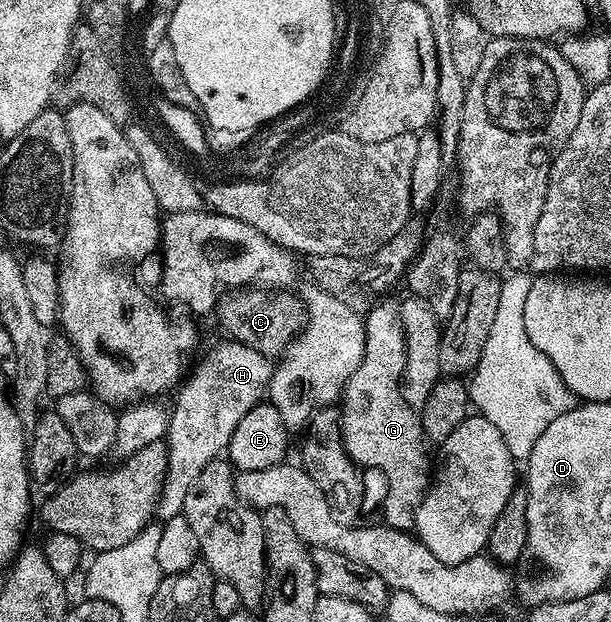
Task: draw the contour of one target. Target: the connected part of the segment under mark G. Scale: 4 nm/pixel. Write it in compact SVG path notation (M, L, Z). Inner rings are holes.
M378 301L369 308L364 316L365 321L365 348L363 349L363 361L355 373L345 383L345 390L339 400L341 413L341 436L345 452L349 458L357 464L358 468L374 467L385 474L389 482L389 492L385 495L385 519L384 522L399 531L412 532L413 522L417 516L419 505L423 497L429 491L431 482L431 463L429 467L430 444L423 433L423 425L418 408L407 405L401 396L401 378L405 368L405 334L403 333L403 321L401 309L396 302Z

